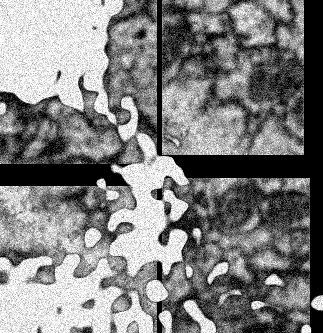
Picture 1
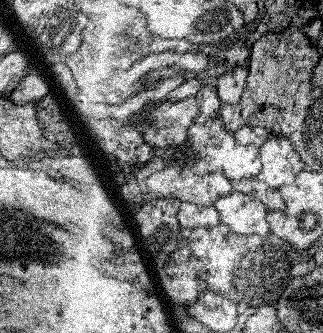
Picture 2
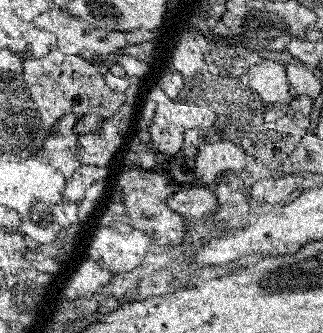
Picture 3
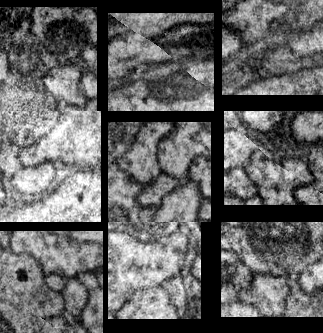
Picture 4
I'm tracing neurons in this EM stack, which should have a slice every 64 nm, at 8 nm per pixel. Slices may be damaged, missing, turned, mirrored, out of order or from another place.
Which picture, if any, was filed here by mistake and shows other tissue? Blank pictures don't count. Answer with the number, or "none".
none

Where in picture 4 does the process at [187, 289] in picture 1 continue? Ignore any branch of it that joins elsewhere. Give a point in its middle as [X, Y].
[63, 81]

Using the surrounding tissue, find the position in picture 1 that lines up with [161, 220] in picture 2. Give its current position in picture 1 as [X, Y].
[168, 26]

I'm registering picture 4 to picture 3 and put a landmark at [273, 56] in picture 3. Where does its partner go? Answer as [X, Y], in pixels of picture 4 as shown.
[70, 64]

